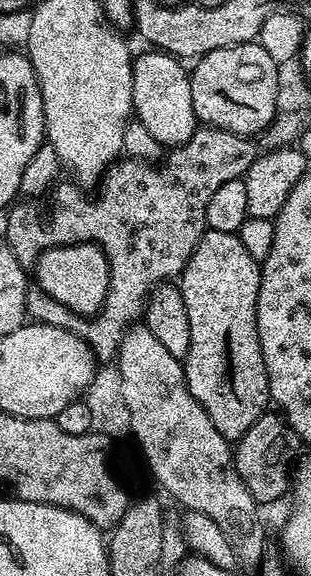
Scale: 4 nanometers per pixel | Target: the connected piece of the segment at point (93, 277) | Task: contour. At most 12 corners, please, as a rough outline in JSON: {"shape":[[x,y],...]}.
{"shape":[[94,242],[49,248],[36,286],[72,314],[100,312],[109,264]]}

